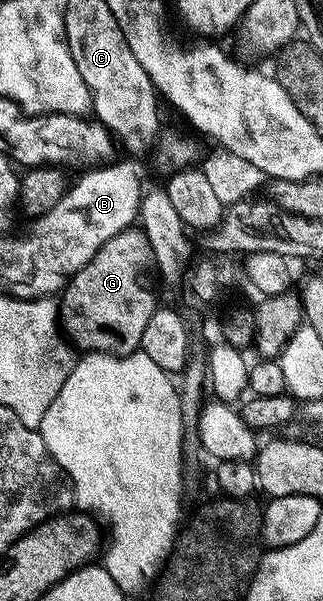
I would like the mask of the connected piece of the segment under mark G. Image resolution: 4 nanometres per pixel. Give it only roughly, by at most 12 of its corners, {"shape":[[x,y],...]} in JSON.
{"shape":[[141,228],[112,239],[60,294],[82,351],[139,352],[160,305]]}

